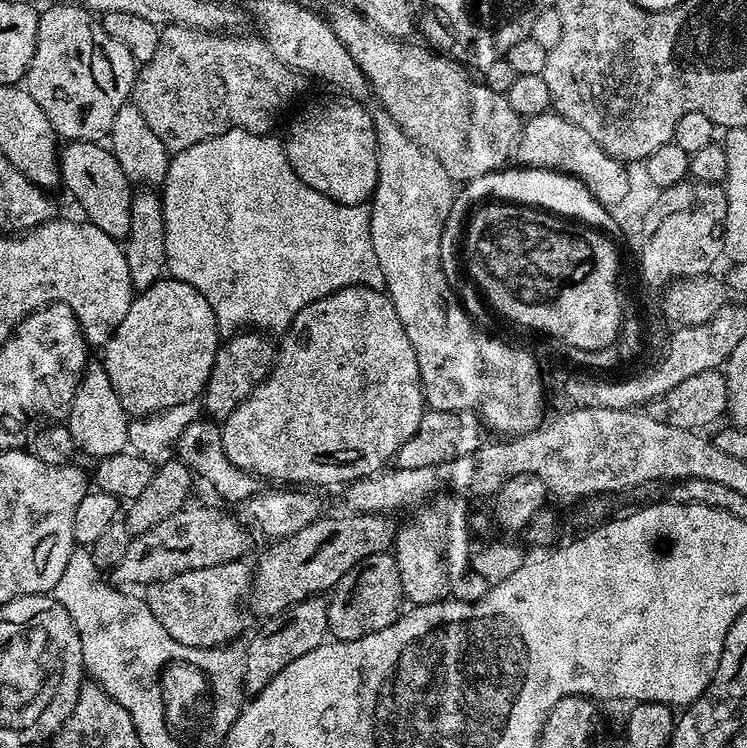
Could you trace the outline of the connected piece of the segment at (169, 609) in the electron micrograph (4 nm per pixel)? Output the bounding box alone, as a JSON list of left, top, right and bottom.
[143,559,252,648]

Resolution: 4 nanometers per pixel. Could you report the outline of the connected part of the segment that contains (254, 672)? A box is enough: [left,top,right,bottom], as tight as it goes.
[245,596,329,694]

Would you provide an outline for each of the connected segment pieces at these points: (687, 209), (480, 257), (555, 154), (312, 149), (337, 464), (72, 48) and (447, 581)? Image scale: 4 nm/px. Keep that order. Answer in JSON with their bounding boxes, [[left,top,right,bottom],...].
[[640,178,726,289],[462,202,624,351],[514,110,632,206],[282,103,378,204],[221,288,426,486],[26,3,138,142],[394,494,474,605]]

